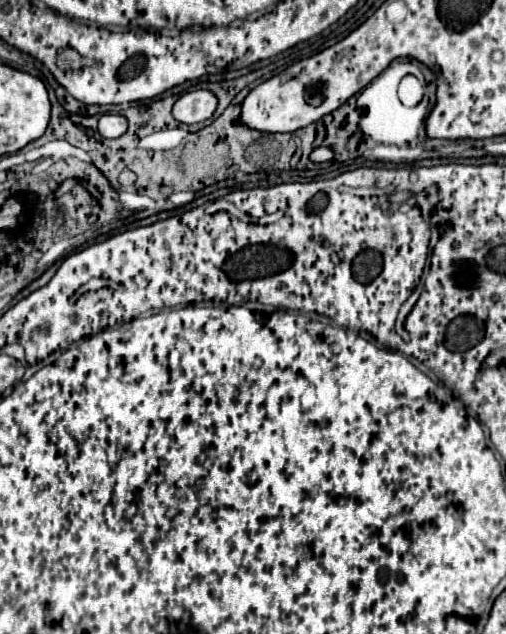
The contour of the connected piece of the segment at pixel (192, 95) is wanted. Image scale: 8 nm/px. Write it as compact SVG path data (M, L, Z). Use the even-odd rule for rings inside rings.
M189 91L183 93L175 105L173 105L173 117L179 123L185 125L193 125L193 123L201 123L205 119L209 119L217 109L217 97L211 91Z

